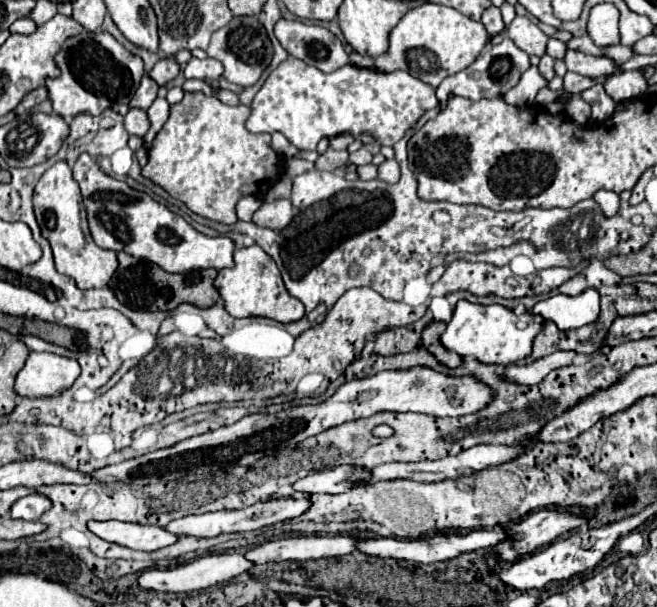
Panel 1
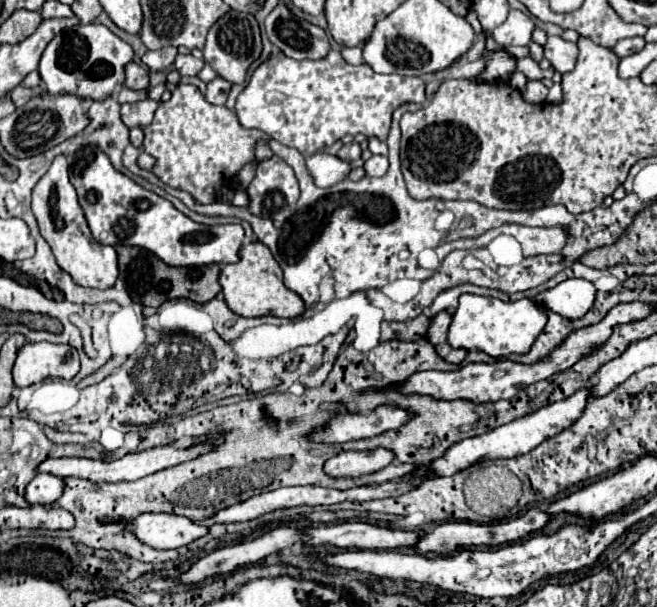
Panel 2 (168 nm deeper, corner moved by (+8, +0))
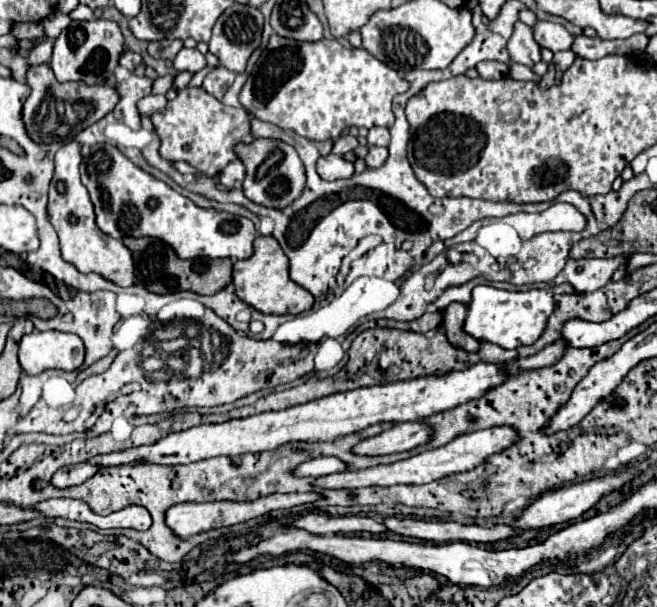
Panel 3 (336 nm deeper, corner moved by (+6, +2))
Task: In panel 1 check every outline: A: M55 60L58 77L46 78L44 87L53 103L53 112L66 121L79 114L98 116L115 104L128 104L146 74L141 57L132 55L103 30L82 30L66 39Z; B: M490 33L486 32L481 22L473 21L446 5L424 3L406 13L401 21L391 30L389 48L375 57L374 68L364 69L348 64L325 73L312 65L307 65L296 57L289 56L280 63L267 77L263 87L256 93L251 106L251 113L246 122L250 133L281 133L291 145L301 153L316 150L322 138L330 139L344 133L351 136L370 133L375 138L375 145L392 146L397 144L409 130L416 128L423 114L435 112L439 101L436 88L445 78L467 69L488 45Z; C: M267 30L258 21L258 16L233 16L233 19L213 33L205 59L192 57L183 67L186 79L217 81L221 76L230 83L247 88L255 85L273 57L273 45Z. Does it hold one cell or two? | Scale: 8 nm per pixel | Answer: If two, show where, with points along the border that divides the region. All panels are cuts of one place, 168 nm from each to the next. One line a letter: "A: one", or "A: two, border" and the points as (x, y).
A: one
B: two, border (373, 68), (382, 72), (404, 70), (435, 88)
C: two, border (208, 56), (215, 58), (222, 65), (222, 75)

